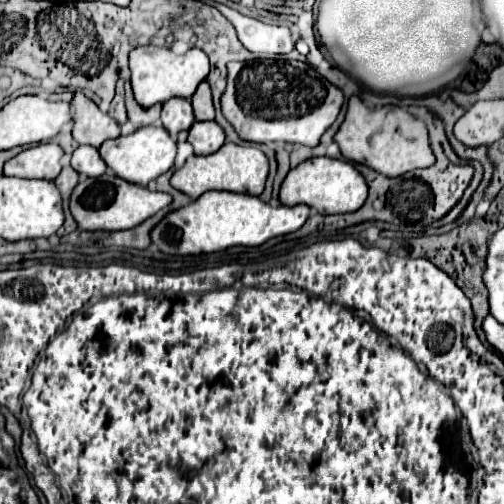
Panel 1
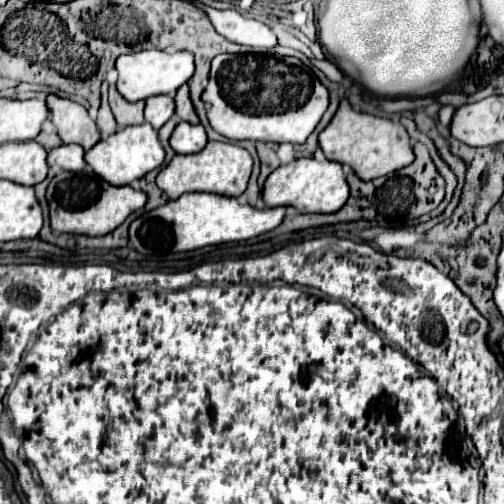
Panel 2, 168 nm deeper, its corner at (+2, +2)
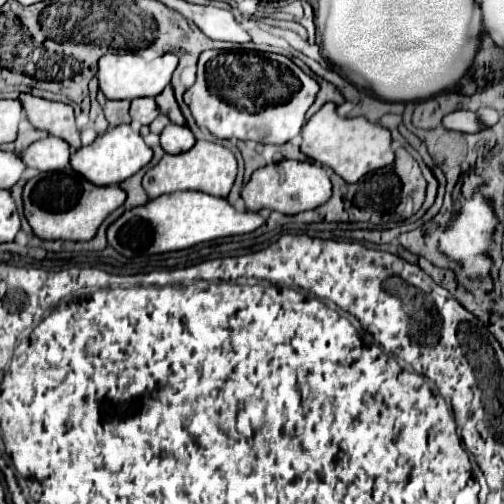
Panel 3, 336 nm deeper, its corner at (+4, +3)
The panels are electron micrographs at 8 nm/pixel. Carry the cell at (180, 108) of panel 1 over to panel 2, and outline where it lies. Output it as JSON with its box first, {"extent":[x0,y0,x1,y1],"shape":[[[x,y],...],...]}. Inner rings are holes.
{"extent":[144,97,174,129],"shape":[[[148,97],[146,107],[144,107],[144,119],[154,127],[160,129],[170,117],[174,115],[174,105],[172,97]]]}

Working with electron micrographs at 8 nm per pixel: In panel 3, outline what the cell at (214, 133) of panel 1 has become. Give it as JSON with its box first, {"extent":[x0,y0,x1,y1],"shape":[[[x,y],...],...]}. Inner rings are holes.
{"extent":[160,124,196,154],"shape":[[[168,124],[160,134],[160,144],[168,154],[182,154],[182,152],[190,150],[194,142],[196,142],[196,138],[188,126]]]}

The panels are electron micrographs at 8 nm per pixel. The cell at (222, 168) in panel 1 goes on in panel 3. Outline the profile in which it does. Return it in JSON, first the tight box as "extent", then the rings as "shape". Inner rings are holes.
{"extent":[142,142,238,198],"shape":[[[196,142],[194,148],[188,152],[174,154],[174,156],[164,154],[162,160],[144,174],[142,186],[146,188],[150,198],[158,198],[162,194],[172,194],[178,190],[198,190],[198,192],[226,198],[236,180],[236,172],[238,172],[238,162],[230,148],[220,146],[216,142]]]}

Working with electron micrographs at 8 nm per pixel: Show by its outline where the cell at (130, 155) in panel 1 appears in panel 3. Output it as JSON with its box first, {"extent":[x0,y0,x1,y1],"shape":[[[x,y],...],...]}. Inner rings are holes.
{"extent":[70,124,152,186],"shape":[[[122,124],[116,128],[106,130],[102,136],[98,136],[92,144],[82,146],[70,156],[72,168],[82,174],[86,180],[98,186],[114,186],[124,182],[126,178],[134,176],[140,168],[144,168],[152,160],[152,148],[144,142],[142,134],[132,128],[130,124]]]}

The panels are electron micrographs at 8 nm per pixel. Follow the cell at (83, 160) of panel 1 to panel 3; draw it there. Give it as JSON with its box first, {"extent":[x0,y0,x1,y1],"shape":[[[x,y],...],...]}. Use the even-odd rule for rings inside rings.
{"extent":[20,136,70,172],"shape":[[[48,136],[28,146],[20,156],[28,168],[36,168],[40,172],[56,172],[70,164],[70,154],[70,146],[64,140]]]}

